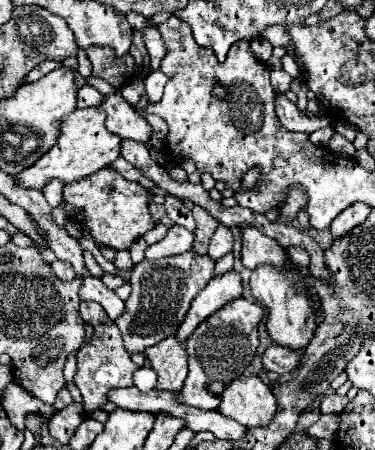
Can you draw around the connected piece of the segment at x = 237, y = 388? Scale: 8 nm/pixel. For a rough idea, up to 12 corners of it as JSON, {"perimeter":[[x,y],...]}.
{"perimeter":[[259,376],[225,388],[219,412],[247,428],[267,426],[277,400]]}

